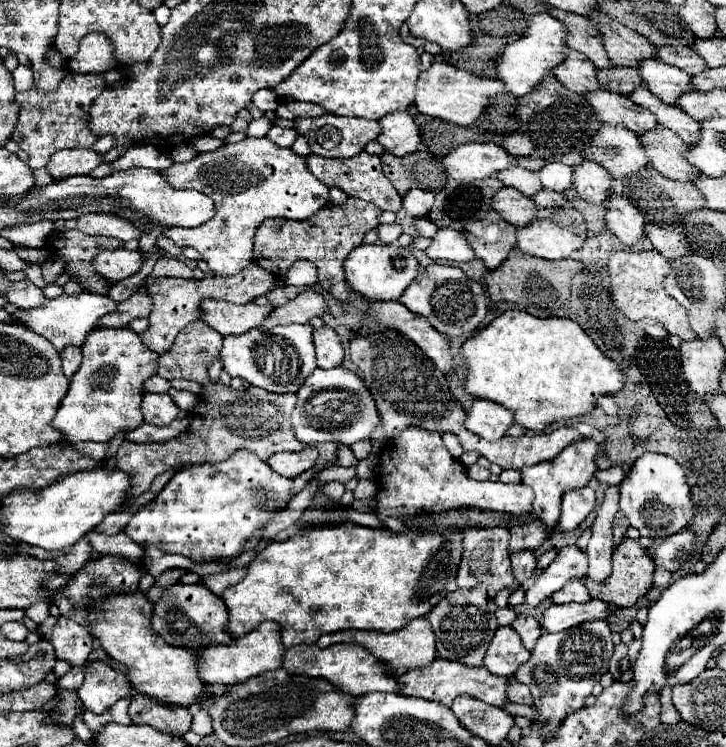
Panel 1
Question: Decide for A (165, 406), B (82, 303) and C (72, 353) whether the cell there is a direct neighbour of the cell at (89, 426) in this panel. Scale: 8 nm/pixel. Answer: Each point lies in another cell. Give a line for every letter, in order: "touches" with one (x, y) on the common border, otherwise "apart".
A: touches (140, 407)
B: touches (86, 336)
C: touches (79, 365)

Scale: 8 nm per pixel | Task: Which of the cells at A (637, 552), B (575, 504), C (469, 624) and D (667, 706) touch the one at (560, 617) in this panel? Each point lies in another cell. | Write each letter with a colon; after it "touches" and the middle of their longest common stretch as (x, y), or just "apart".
A: touches (604, 601)
B: apart
C: apart
D: apart

